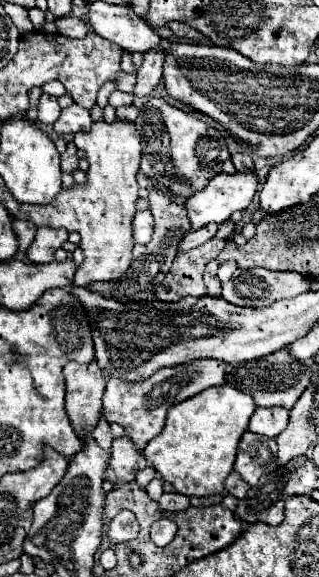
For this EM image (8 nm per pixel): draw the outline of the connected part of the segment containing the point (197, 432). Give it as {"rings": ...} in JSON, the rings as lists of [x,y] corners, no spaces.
{"rings":[[[232,386],[208,388],[200,396],[172,406],[164,430],[146,444],[142,454],[154,466],[158,478],[170,482],[176,492],[188,498],[222,494],[224,480],[234,466],[236,446],[248,428],[254,408],[254,400]]]}

